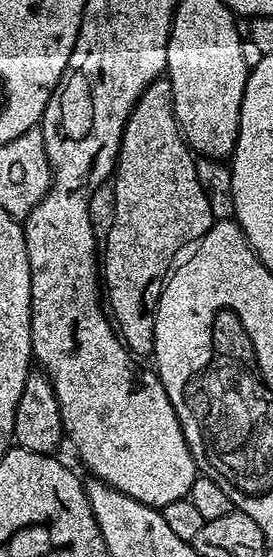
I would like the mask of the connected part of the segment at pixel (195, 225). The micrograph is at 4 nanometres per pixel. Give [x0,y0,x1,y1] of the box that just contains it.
[103,77,215,357]

